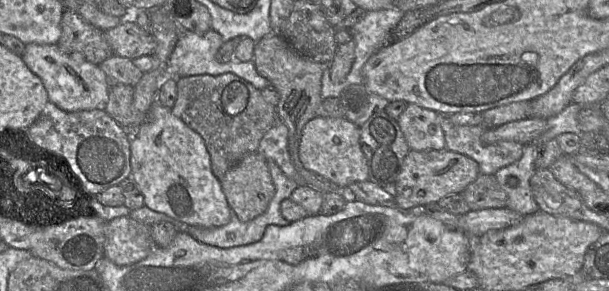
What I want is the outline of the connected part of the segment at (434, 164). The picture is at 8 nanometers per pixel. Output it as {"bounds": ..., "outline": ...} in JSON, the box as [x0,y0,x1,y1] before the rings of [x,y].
{"bounds":[394,150,480,211],"outline":[[[410,150],[403,160],[395,182],[394,206],[408,211],[415,207],[437,204],[451,194],[459,194],[480,175],[479,165],[472,158],[448,150]]]}

